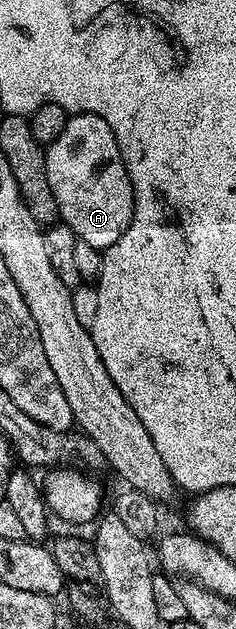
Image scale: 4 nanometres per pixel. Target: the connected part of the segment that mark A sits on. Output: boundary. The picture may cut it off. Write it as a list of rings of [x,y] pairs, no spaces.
[[[78,112],[69,115],[66,122],[66,130],[62,130],[62,134],[58,134],[58,138],[54,138],[54,142],[47,145],[44,157],[46,158],[46,178],[50,178],[50,190],[54,190],[54,198],[58,202],[58,210],[60,211],[60,220],[62,224],[69,227],[76,235],[81,245],[89,244],[92,248],[103,250],[114,246],[114,242],[118,242],[118,238],[122,238],[122,234],[126,234],[126,230],[132,225],[132,215],[134,214],[134,190],[130,182],[130,174],[126,174],[126,166],[122,154],[118,150],[118,142],[114,138],[114,130],[110,130],[110,126],[106,126],[106,118],[98,118],[98,114],[90,114],[89,112]]]

